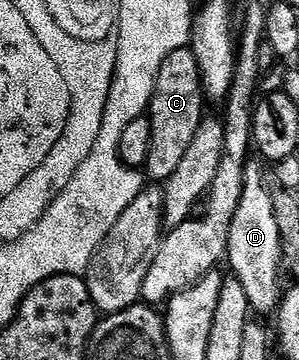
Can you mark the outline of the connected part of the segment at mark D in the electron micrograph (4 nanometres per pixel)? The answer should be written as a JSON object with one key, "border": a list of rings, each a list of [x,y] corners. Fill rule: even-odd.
{"border":[[[252,160],[244,167],[242,200],[238,204],[238,212],[234,212],[234,220],[230,224],[226,255],[226,262],[232,265],[231,277],[242,286],[246,300],[249,301],[251,309],[257,315],[268,314],[271,310],[273,313],[282,301],[278,223],[275,220],[271,194],[266,181],[264,182],[263,176],[260,175],[259,165],[261,166],[259,161]]]}

